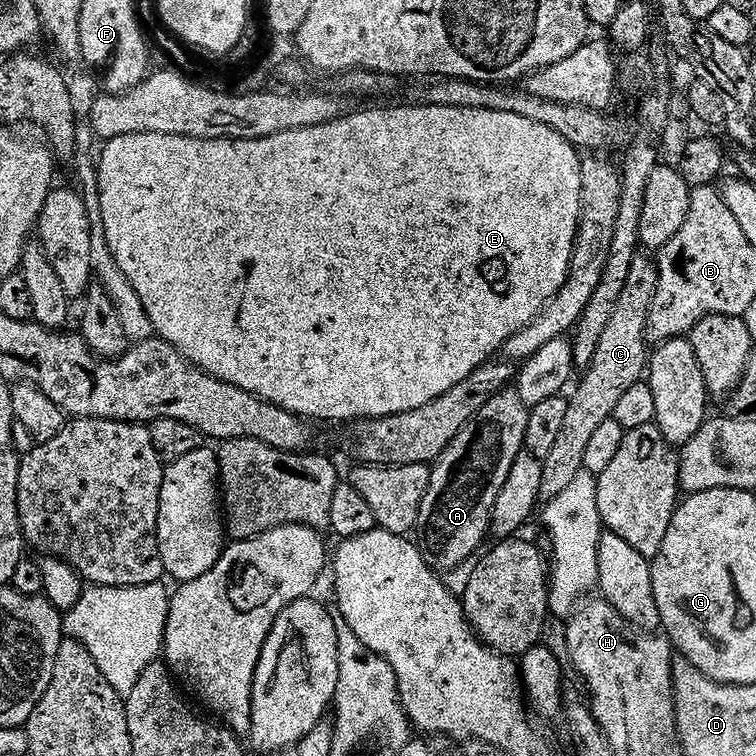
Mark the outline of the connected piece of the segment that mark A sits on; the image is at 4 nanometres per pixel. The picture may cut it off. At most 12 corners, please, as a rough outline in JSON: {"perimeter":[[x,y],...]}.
{"perimeter":[[499,392],[431,465],[414,536],[437,573],[485,547],[528,409]]}

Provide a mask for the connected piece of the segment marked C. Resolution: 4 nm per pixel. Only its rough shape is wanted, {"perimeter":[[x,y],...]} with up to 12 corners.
{"perimeter":[[638,254],[543,460],[541,505],[584,471],[591,436],[649,371],[661,274]]}

